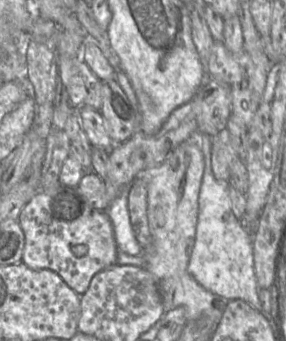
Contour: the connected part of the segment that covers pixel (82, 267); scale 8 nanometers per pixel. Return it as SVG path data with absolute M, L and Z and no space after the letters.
M60 184L54 190L39 191L23 207L18 222L25 235L22 262L34 270L56 272L79 296L97 273L117 264L118 247L107 212L94 209L77 186Z

